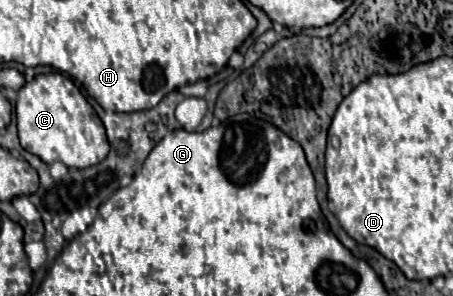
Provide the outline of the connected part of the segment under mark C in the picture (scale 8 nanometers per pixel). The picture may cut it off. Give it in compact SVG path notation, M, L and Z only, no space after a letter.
M40 74L24 84L16 98L16 118L22 148L46 164L64 162L68 168L90 168L108 156L110 144L102 120L66 74Z

